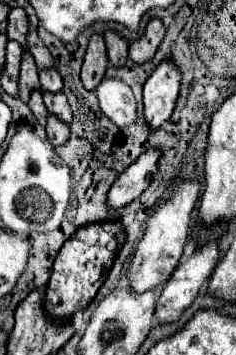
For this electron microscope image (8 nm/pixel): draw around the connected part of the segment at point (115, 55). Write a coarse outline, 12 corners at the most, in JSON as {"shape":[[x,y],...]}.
{"shape":[[106,31],[110,65],[122,67],[128,57],[128,43],[114,31]]}

